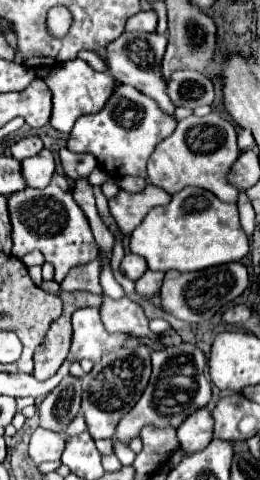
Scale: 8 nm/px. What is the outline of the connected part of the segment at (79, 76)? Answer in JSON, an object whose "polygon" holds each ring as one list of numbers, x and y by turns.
{"polygon":[[72,59,72,61,60,63,60,65,56,65,52,69,52,73,46,79,46,85,50,87,52,97,54,97,54,101,52,101,54,109,52,109,50,125,56,127,62,133,70,133,70,129,76,123,78,117,88,115,88,113,98,113,106,105,108,97,114,93,116,85,118,85,118,81,112,75,108,75,108,73,94,71,82,59]]}

